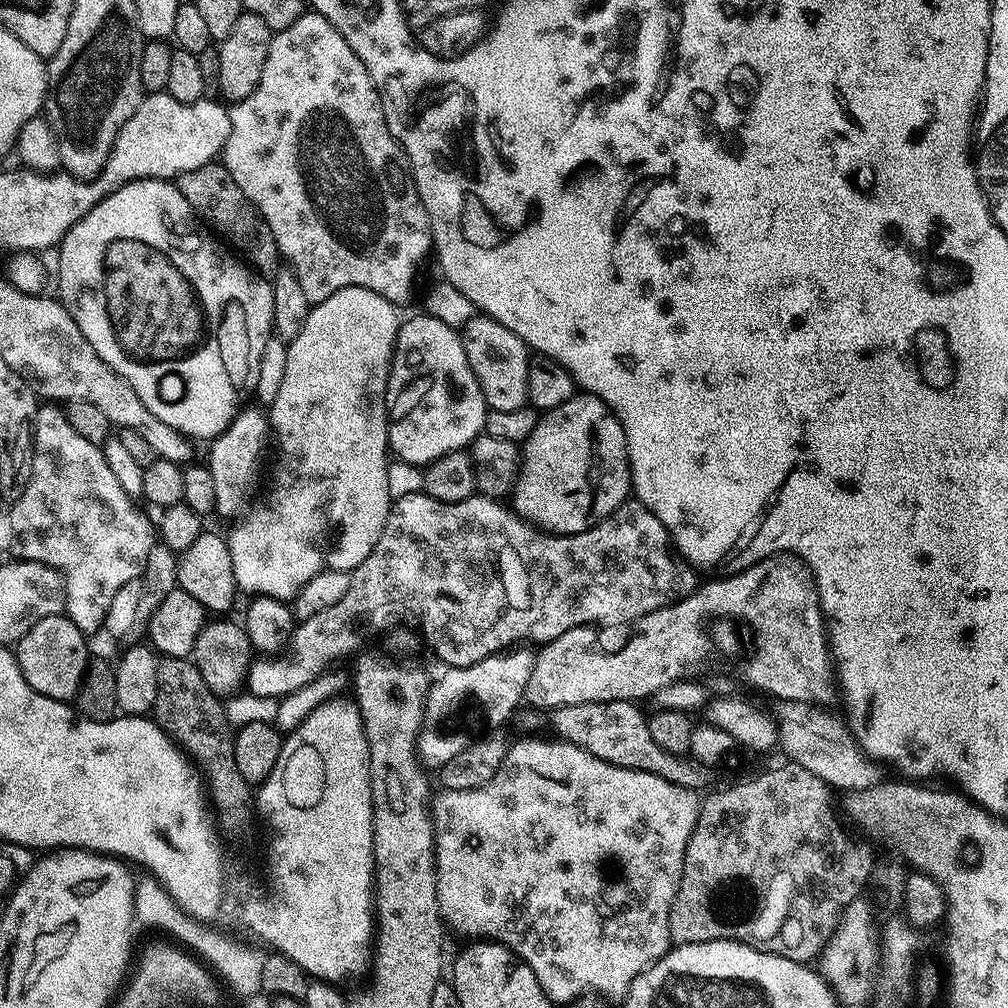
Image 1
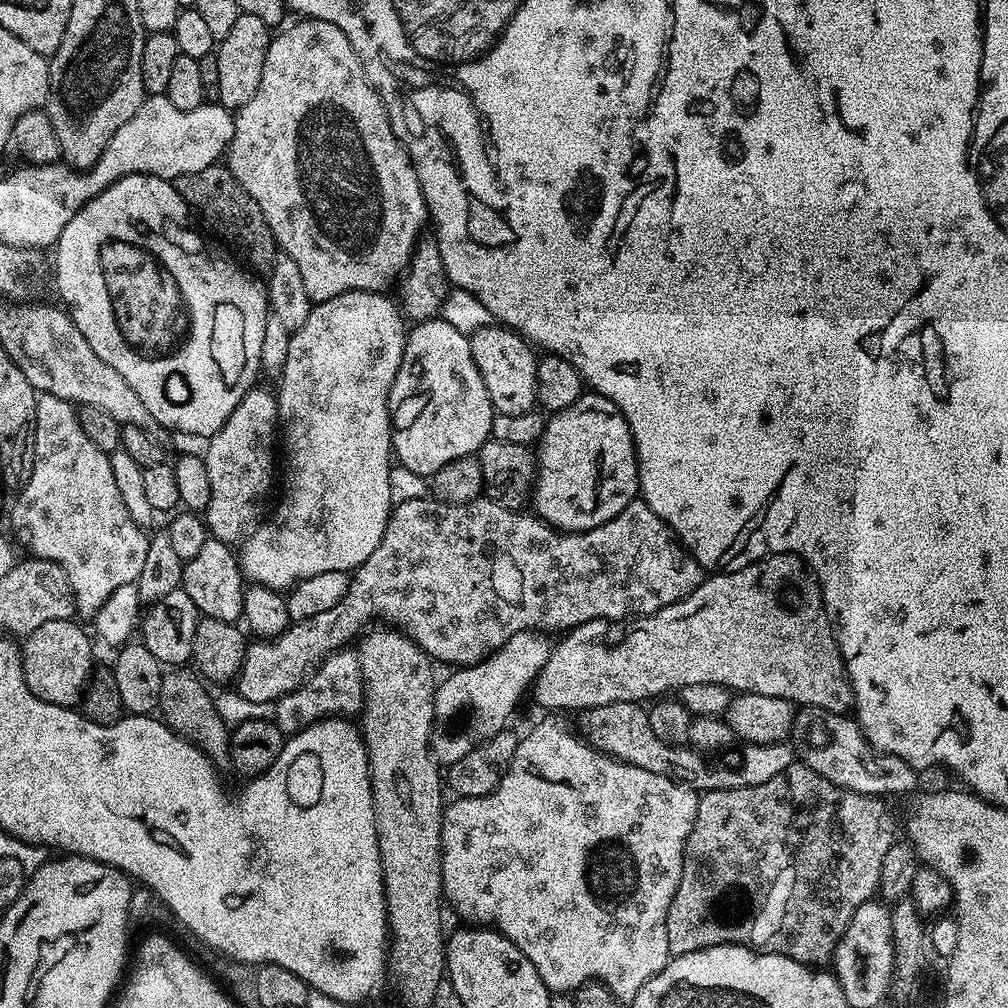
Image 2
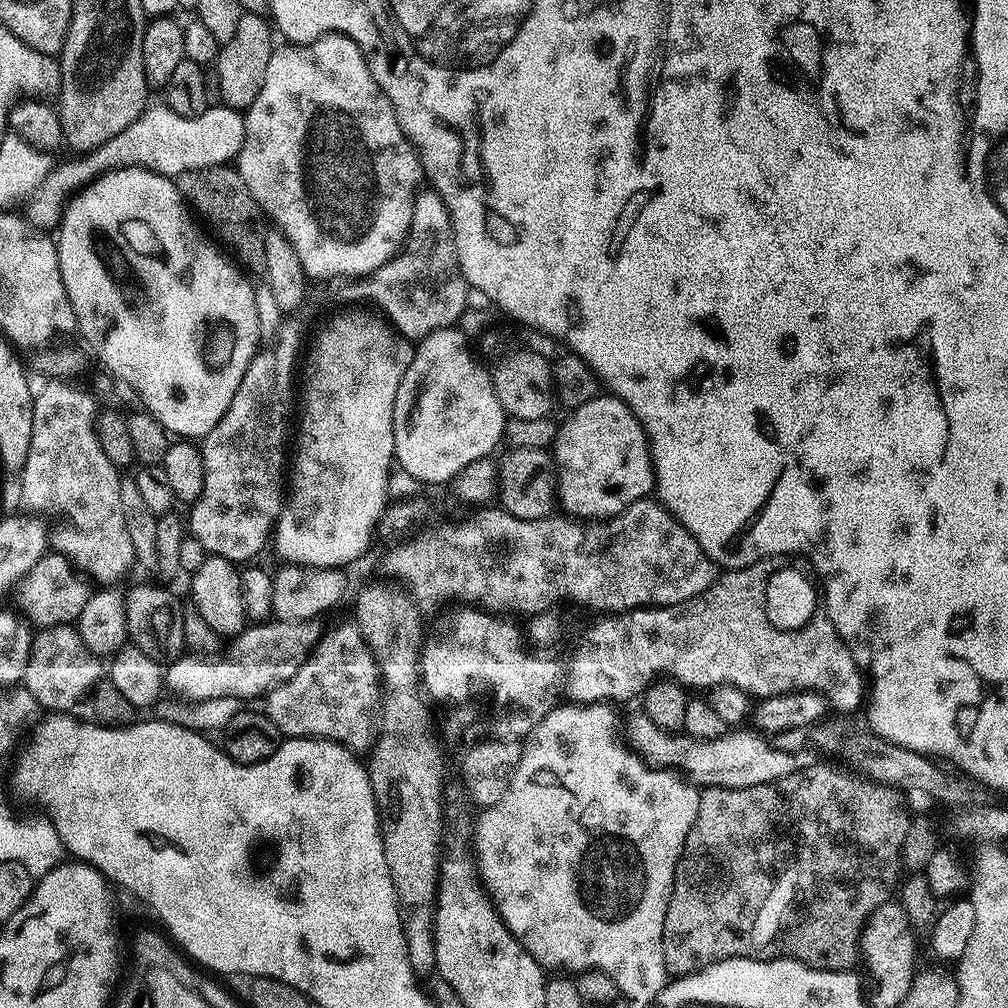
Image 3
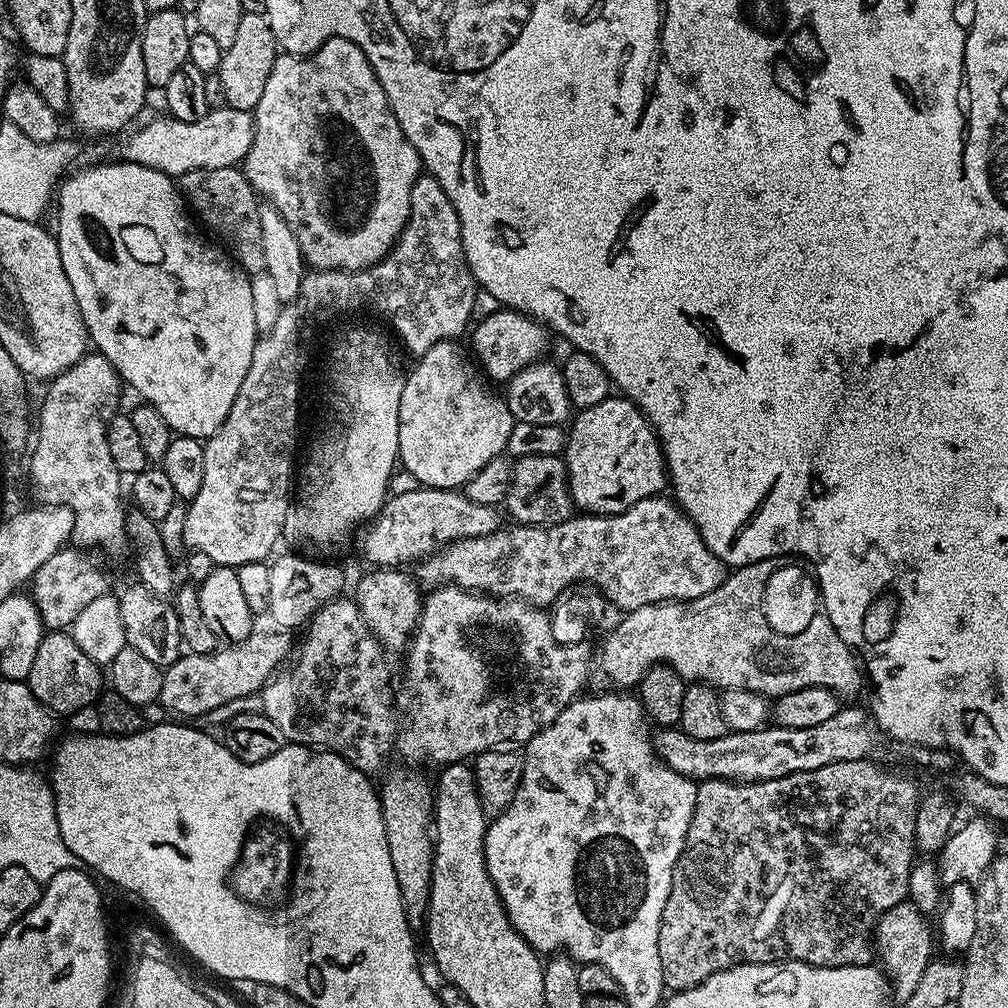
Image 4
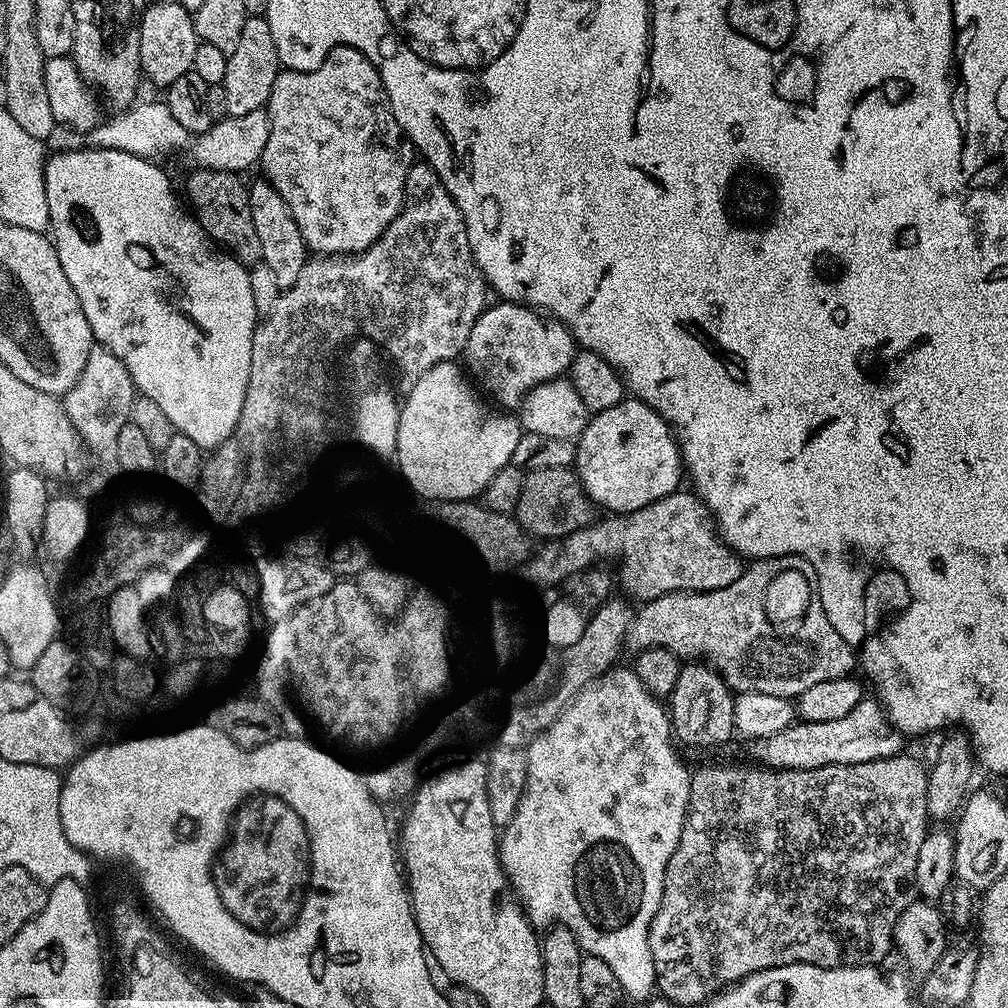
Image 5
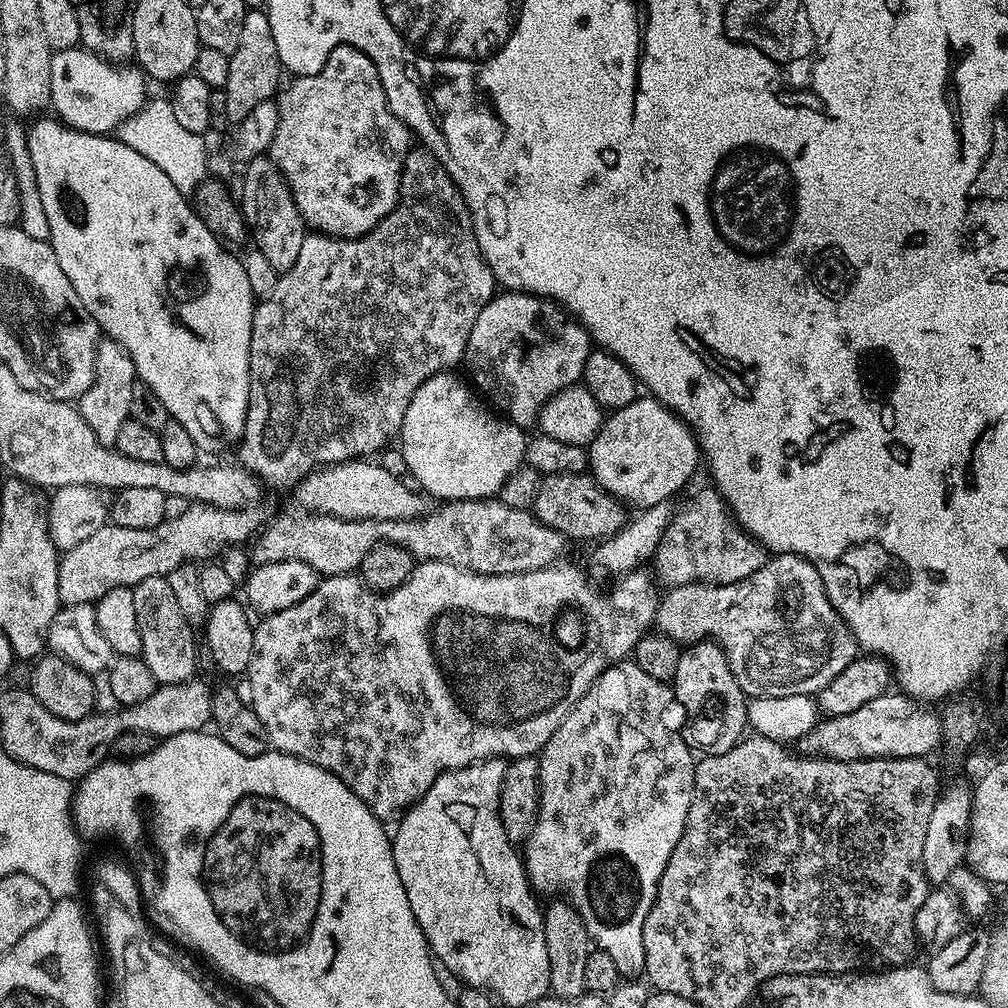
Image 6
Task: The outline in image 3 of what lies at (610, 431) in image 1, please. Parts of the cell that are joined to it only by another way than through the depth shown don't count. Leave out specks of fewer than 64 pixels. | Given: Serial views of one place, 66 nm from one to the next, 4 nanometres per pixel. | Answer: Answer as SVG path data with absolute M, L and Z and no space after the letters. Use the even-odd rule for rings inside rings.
M597 394L592 400L586 401L584 405L571 409L569 415L563 421L559 421L556 429L556 441L552 444L551 451L554 453L554 467L556 469L556 483L558 485L558 504L560 504L569 517L575 518L581 522L595 522L597 520L607 520L609 516L617 516L622 510L626 510L634 502L645 499L653 491L654 477L652 475L652 452L648 449L648 439L638 422L638 418L633 414L623 400L618 396L611 394Z

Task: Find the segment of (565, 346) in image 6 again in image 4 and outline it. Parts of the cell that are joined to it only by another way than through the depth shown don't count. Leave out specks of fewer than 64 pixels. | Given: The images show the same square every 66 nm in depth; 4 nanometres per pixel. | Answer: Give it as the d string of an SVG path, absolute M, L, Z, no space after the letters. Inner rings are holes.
M515 310L496 311L500 312L490 313L476 329L474 329L475 327L471 329L471 332L473 331L472 348L476 351L475 359L478 361L483 375L485 377L488 375L489 381L506 382L514 374L518 374L526 366L537 363L543 357L540 355L548 348L550 332L539 320L533 320L531 316L524 316L521 312Z

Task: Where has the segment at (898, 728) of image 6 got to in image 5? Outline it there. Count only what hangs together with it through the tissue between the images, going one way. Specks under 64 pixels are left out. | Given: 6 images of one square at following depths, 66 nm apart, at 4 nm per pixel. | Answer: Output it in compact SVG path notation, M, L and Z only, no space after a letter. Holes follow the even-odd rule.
M865 698L834 722L793 722L779 734L758 738L747 745L751 758L757 765L782 772L814 770L831 764L861 764L871 760L886 760L901 751L902 733L888 720L883 704L876 698Z

